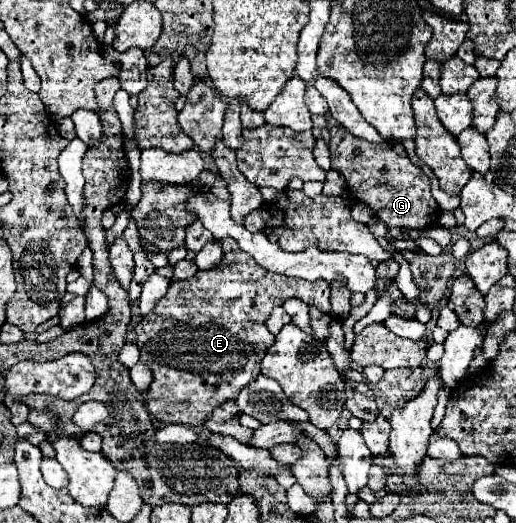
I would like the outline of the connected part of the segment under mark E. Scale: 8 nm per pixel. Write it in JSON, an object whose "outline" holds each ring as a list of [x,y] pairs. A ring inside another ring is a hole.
{"outline":[[[229,237],[221,239],[221,247],[223,261],[217,267],[213,267],[211,271],[197,271],[187,281],[173,279],[165,297],[155,305],[151,313],[143,315],[143,319],[135,327],[135,343],[139,347],[141,361],[153,367],[153,383],[147,391],[147,409],[157,421],[197,427],[203,425],[209,411],[213,411],[227,399],[237,397],[237,393],[261,373],[261,359],[275,341],[273,333],[265,327],[265,321],[275,305],[283,305],[287,299],[297,297],[323,313],[331,313],[331,289],[323,279],[309,283],[305,279],[289,279],[277,273],[269,273],[261,269],[255,259],[249,253],[241,251]]]}

